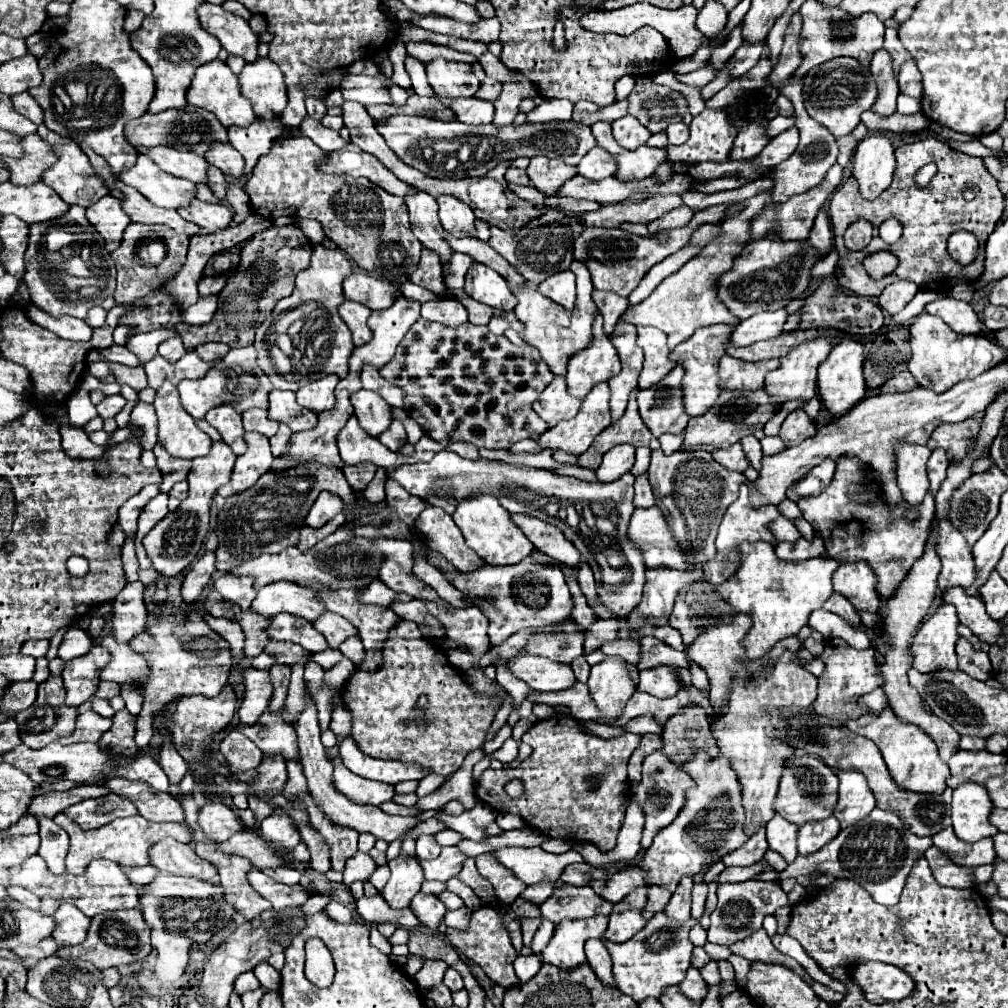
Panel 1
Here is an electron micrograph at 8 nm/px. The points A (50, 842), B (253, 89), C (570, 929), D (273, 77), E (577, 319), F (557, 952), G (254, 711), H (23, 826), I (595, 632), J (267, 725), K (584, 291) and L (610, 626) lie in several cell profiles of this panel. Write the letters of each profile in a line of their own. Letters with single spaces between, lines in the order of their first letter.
A
B D
C F
E K
G
H
I L
J

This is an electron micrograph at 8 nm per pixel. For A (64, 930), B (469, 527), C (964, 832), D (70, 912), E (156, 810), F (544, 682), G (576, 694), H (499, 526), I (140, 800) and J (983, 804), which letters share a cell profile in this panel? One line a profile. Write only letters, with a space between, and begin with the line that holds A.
A D
B H
C J
E I
F
G

